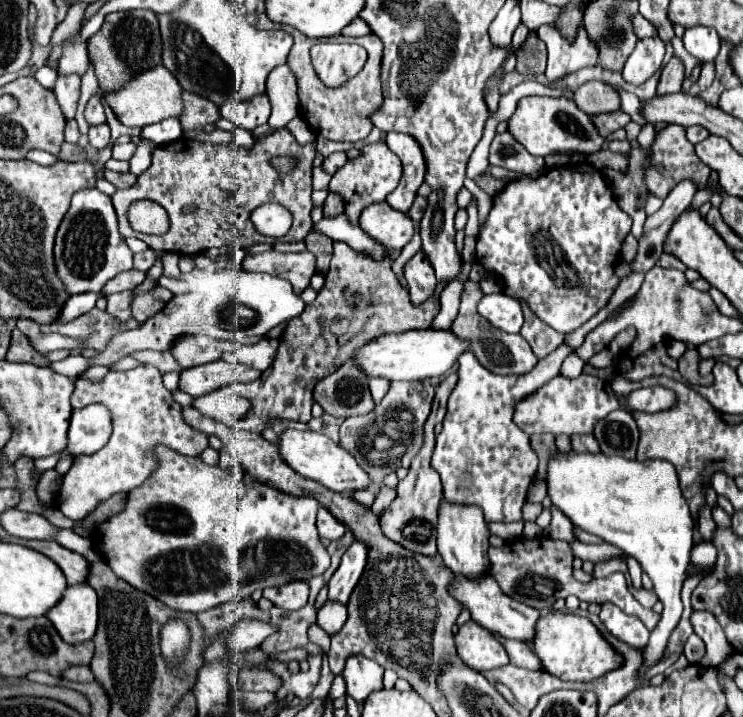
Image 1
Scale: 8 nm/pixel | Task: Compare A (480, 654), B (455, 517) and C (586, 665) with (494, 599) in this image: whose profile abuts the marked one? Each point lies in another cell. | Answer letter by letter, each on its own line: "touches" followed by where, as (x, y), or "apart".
A: touches (483, 626)
B: touches (471, 579)
C: touches (535, 629)

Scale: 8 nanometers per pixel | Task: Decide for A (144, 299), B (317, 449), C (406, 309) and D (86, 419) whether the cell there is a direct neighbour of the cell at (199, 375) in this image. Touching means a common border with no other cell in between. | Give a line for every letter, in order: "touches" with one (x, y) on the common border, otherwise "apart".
A: apart
B: apart
C: touches (229, 384)
D: apart

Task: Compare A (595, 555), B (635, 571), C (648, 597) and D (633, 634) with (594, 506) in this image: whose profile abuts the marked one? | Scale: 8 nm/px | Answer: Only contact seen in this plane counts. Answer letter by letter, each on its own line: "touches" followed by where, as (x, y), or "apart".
A: touches (615, 547)
B: touches (637, 561)
C: touches (656, 593)
D: touches (648, 639)

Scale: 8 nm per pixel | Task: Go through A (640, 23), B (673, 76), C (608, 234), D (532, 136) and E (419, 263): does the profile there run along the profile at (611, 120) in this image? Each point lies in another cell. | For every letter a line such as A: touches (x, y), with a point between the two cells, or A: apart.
A: apart
B: apart
C: apart
D: touches (596, 128)
E: apart

